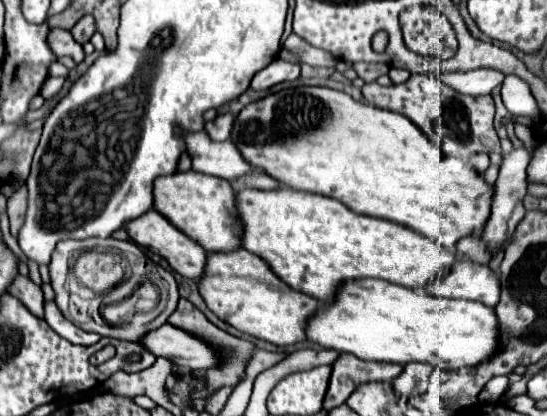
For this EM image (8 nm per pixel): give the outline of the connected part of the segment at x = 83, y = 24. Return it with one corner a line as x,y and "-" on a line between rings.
91,16
81,18
81,20
71,28
71,34
73,34
73,38
75,38
79,44
89,42
89,38
95,34
95,22
93,22
93,18
91,18

